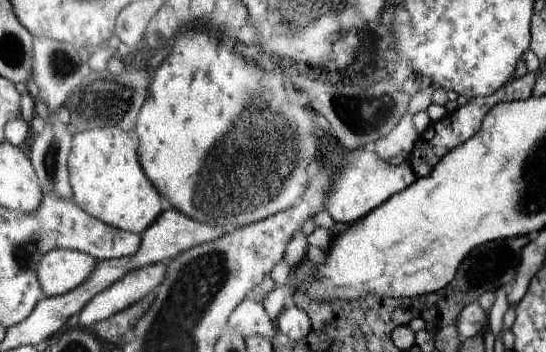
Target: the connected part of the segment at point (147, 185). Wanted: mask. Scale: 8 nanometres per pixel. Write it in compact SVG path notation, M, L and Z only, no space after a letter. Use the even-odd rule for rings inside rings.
M109 126L77 132L72 137L68 170L73 201L83 211L107 225L141 236L166 205L143 171L138 147L135 129L123 131L117 126Z

